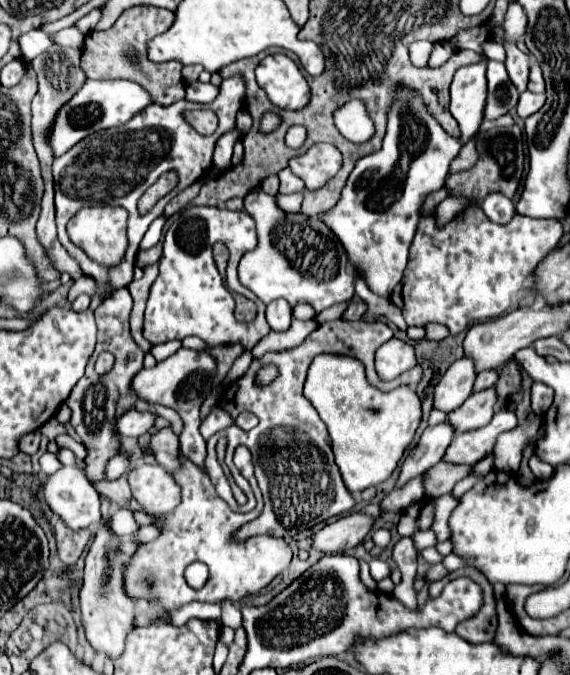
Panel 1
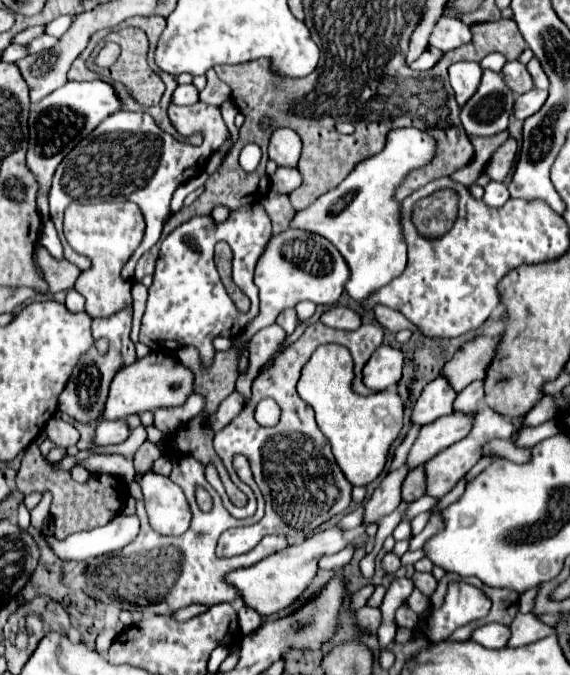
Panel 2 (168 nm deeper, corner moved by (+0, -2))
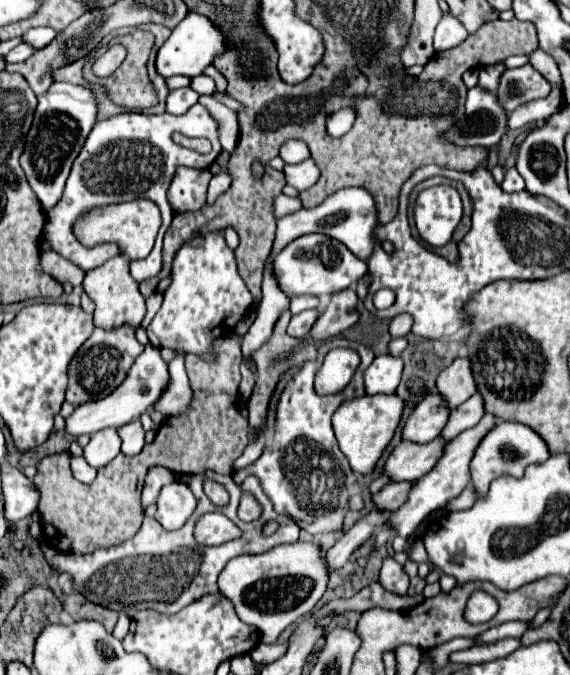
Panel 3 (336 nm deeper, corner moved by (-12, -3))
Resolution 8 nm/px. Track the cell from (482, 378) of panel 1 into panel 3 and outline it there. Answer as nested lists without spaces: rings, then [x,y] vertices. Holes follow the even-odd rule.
[[[472,395],[468,401],[464,401],[460,407],[450,411],[448,423],[444,425],[444,431],[440,433],[442,439],[450,441],[456,435],[460,435],[462,431],[474,427],[484,415],[484,403],[480,403],[480,395]]]

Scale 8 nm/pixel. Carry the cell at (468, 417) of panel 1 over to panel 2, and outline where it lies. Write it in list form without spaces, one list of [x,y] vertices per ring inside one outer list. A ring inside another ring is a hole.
[[[454,412],[454,414],[438,418],[432,424],[426,424],[414,442],[406,464],[410,468],[416,468],[416,466],[428,462],[440,450],[456,444],[456,440],[462,440],[466,434],[470,434],[470,430],[474,426],[474,418],[476,418],[476,414]]]

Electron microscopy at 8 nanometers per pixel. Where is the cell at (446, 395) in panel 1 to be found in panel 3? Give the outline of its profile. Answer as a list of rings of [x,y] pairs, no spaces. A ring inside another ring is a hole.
[[[428,395],[422,399],[408,421],[402,427],[402,441],[412,441],[412,443],[428,443],[440,435],[444,429],[444,423],[448,421],[450,411],[446,409],[444,399],[440,395]]]

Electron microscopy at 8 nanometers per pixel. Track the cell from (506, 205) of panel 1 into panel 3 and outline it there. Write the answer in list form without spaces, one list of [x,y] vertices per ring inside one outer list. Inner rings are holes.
[[[516,167],[506,169],[506,177],[504,177],[504,181],[502,181],[502,189],[508,191],[508,193],[524,191],[524,179],[522,179],[522,175],[516,171]]]

